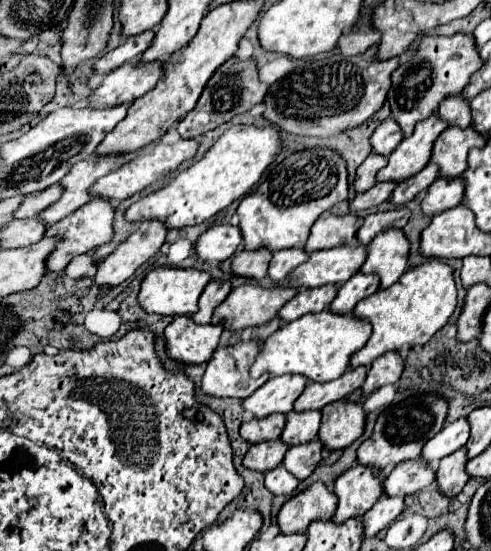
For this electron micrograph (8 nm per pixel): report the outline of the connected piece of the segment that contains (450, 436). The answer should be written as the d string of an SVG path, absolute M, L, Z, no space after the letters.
M461 417L461 419L453 421L453 423L447 423L443 427L443 431L439 431L433 439L429 439L425 443L421 457L425 461L429 461L429 463L433 459L437 459L437 463L439 463L441 457L451 455L453 451L457 451L459 447L463 447L467 443L469 431L471 431L471 427L467 425L467 419L465 417Z

